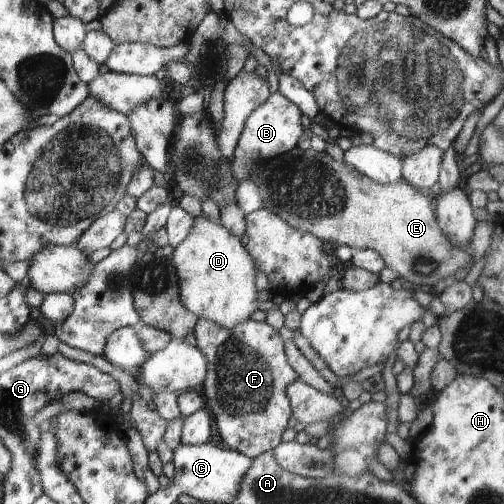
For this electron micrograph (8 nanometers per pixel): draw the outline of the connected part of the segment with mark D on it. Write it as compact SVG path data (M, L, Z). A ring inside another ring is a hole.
M208 217L196 218L189 236L174 247L174 263L180 278L182 303L200 319L234 329L259 310L257 300L258 266L242 238L224 227L221 222L211 222Z

